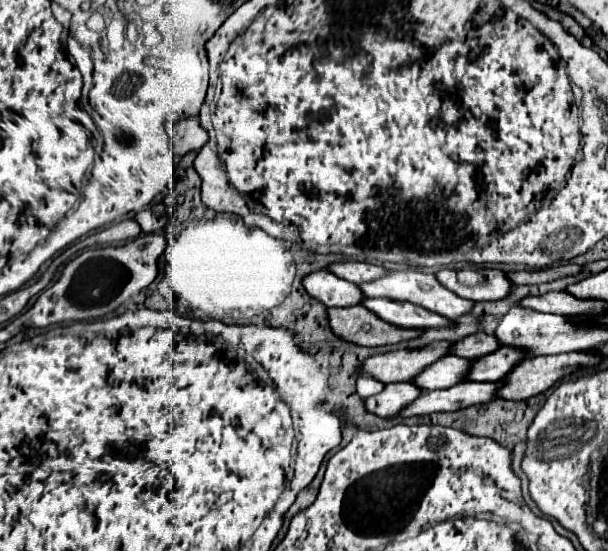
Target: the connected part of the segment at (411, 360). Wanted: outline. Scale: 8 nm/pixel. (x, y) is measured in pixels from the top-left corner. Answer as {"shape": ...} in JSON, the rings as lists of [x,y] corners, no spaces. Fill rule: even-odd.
{"shape":[[[432,342],[424,348],[414,350],[396,350],[388,354],[372,356],[364,362],[362,374],[374,376],[380,382],[410,382],[414,380],[424,368],[434,364],[436,360],[450,354],[452,342]]]}

